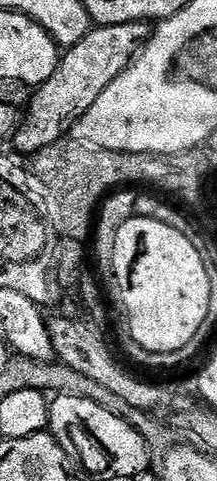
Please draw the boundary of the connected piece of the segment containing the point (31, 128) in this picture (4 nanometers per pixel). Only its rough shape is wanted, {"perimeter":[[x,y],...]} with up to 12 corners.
{"perimeter":[[146,23],[94,25],[31,94],[17,154],[63,138],[129,67]]}

